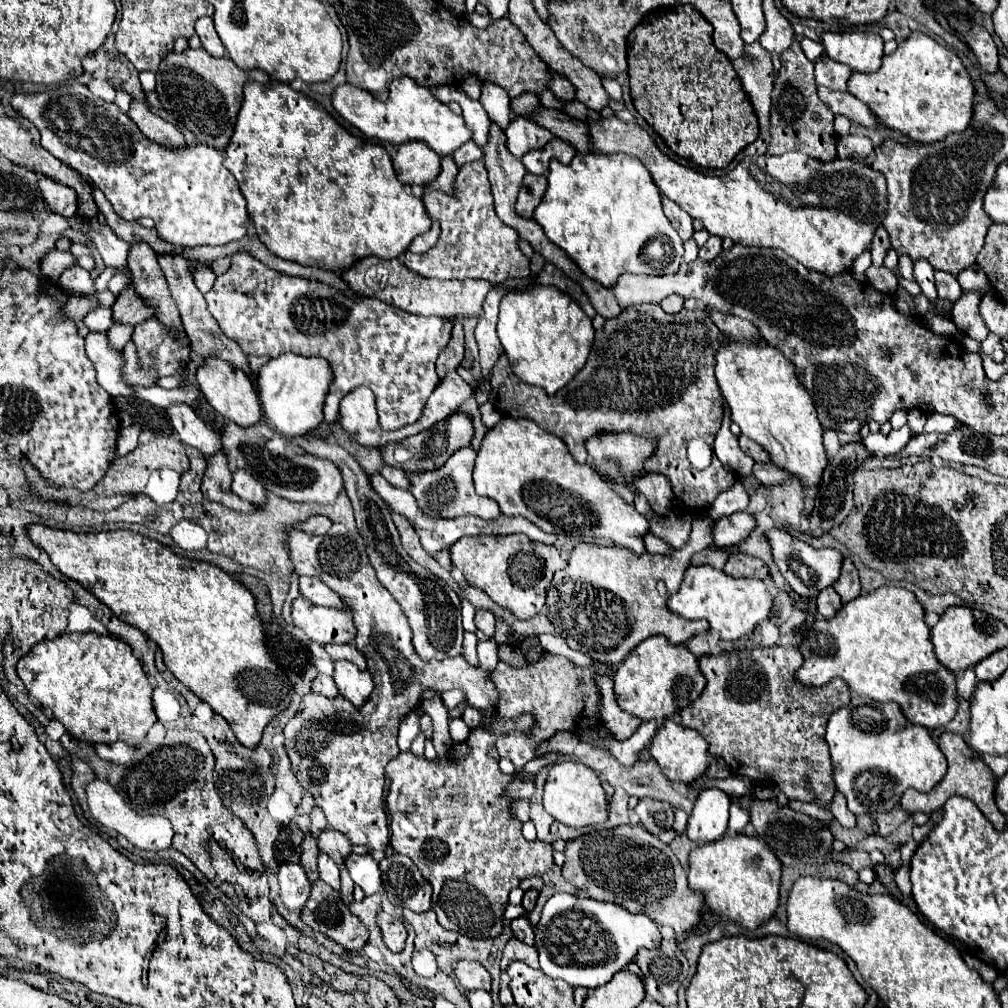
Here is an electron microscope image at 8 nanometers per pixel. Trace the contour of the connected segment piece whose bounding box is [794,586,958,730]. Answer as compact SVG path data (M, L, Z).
M882 586L868 596L858 596L856 600L842 606L832 618L814 618L804 622L804 626L794 632L794 648L802 654L804 664L796 670L796 680L804 686L824 686L832 678L842 678L850 690L860 696L868 696L876 702L896 702L902 714L912 722L926 728L946 726L956 714L956 684L954 674L936 662L934 646L930 642L930 630L924 624L924 610L920 608L916 596L906 588Z

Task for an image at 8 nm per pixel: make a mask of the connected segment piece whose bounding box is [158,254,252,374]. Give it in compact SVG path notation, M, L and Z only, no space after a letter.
M174 254L174 256L158 256L158 262L160 262L160 268L168 280L168 286L170 286L170 292L172 292L172 298L180 310L180 318L182 318L182 324L184 324L184 330L188 334L188 340L190 340L190 348L192 348L192 358L206 358L206 356L220 356L232 364L238 364L238 368L242 368L246 374L252 374L250 368L248 368L248 358L240 352L238 344L232 342L222 330L220 326L216 324L214 316L210 316L208 312L208 304L204 300L204 296L198 292L198 288L194 286L194 280L192 280L192 272L188 268L188 260L182 256L182 254Z

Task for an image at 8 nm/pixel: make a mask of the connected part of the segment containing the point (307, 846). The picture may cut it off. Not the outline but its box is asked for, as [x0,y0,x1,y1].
[300,834,318,882]

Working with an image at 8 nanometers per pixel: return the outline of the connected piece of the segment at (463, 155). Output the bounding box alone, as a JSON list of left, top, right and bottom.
[454,140,484,166]

